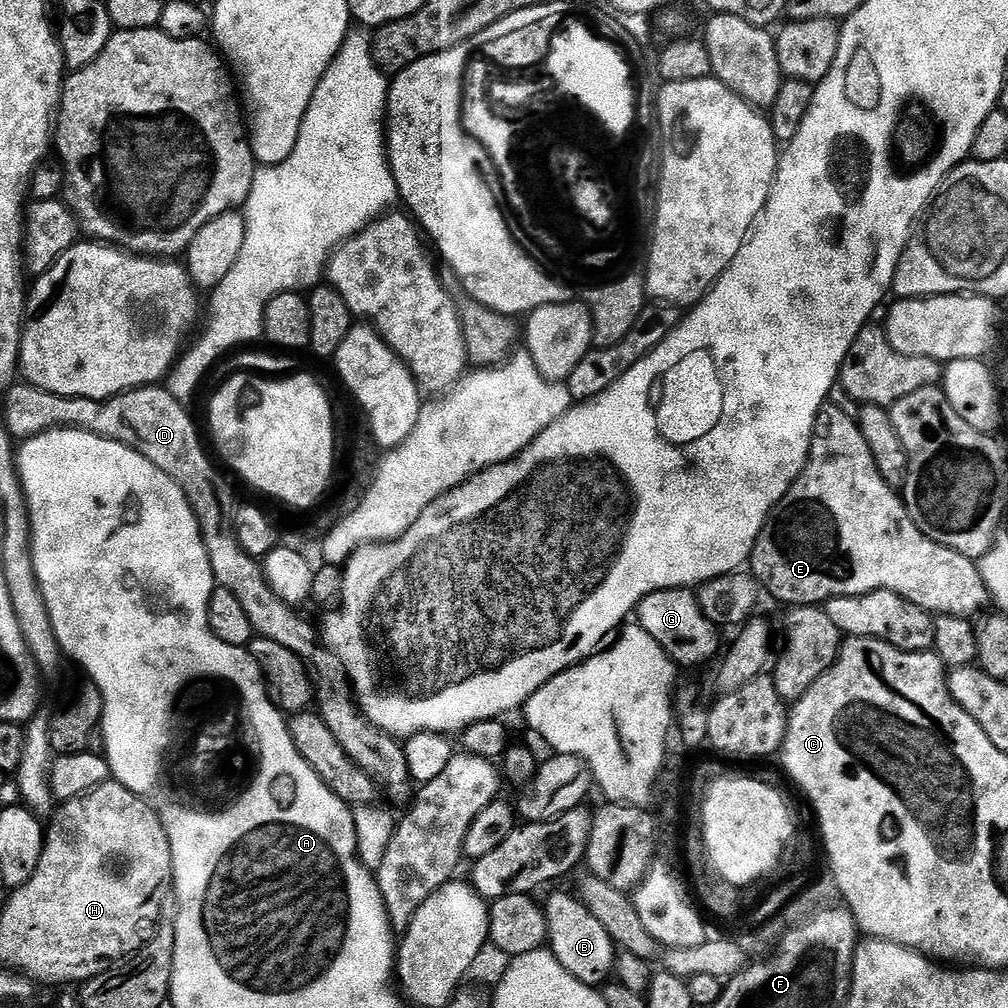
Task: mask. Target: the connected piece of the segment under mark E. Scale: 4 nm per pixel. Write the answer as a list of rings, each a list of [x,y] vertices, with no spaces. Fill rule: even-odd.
[[[832,402],[825,403],[816,416],[808,464],[768,516],[756,539],[750,572],[767,595],[769,592],[787,606],[820,606],[836,596],[861,596],[878,590],[890,590],[914,602],[914,606],[942,616],[972,618],[990,604],[977,561],[934,542],[918,530],[901,493],[882,478],[859,423]]]

